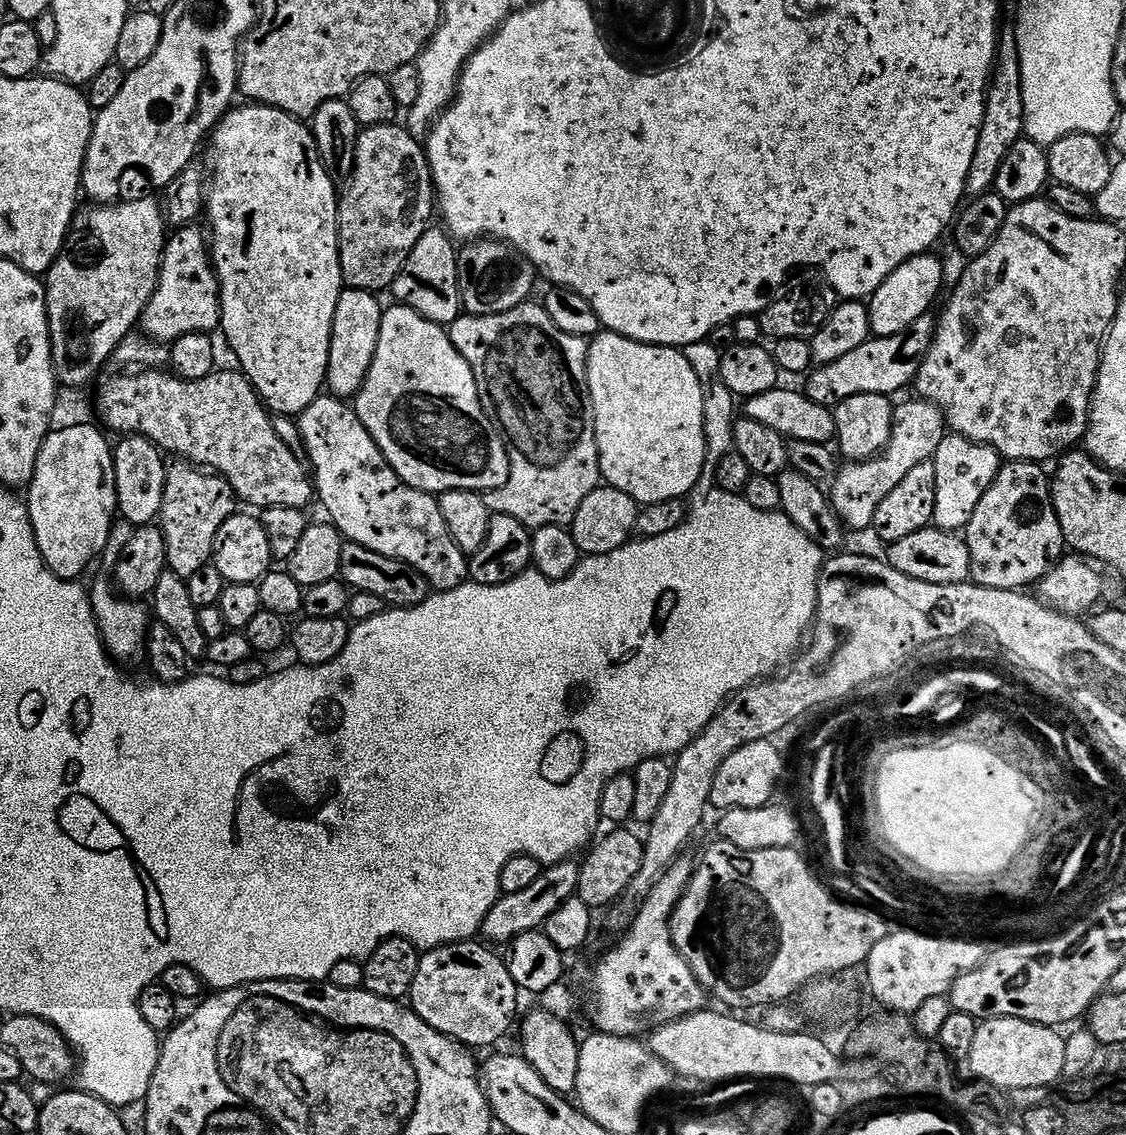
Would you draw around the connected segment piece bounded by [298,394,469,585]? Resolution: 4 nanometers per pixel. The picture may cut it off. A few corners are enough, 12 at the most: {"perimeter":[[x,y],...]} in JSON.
{"perimeter":[[355,411],[299,413],[318,500],[351,543],[433,585],[468,576],[433,493]]}

